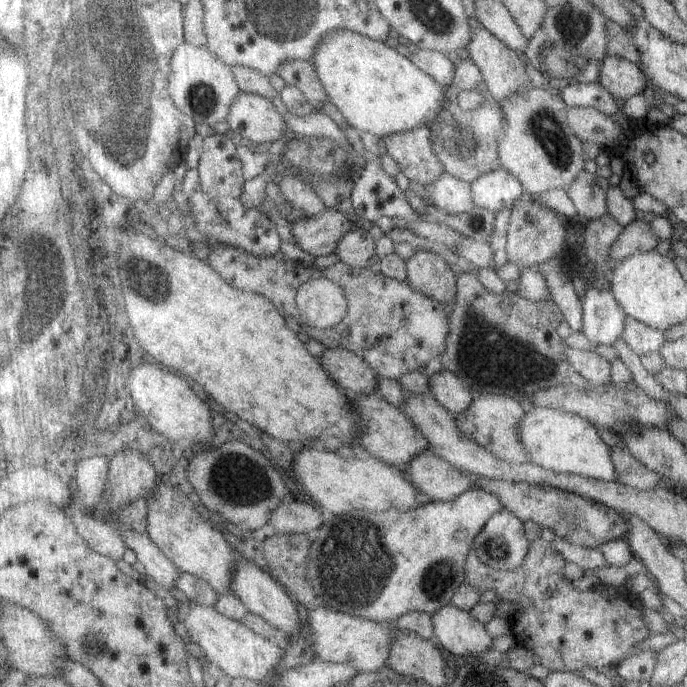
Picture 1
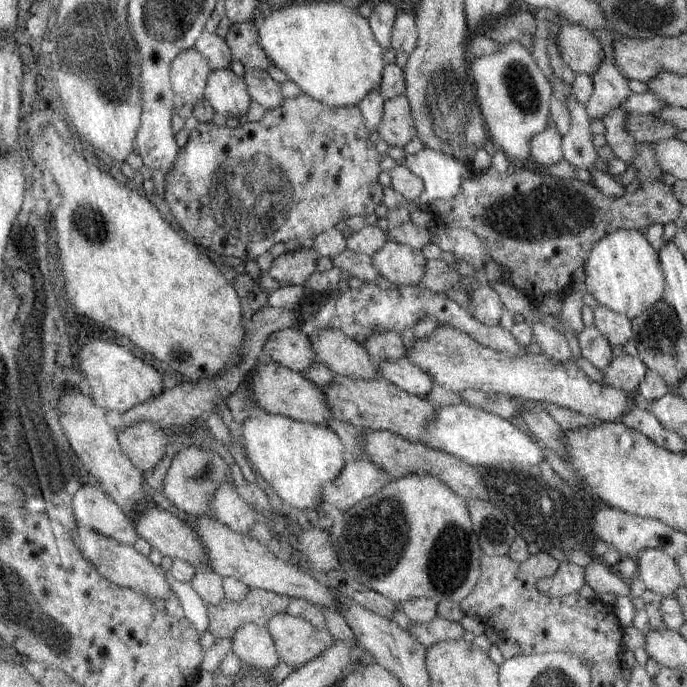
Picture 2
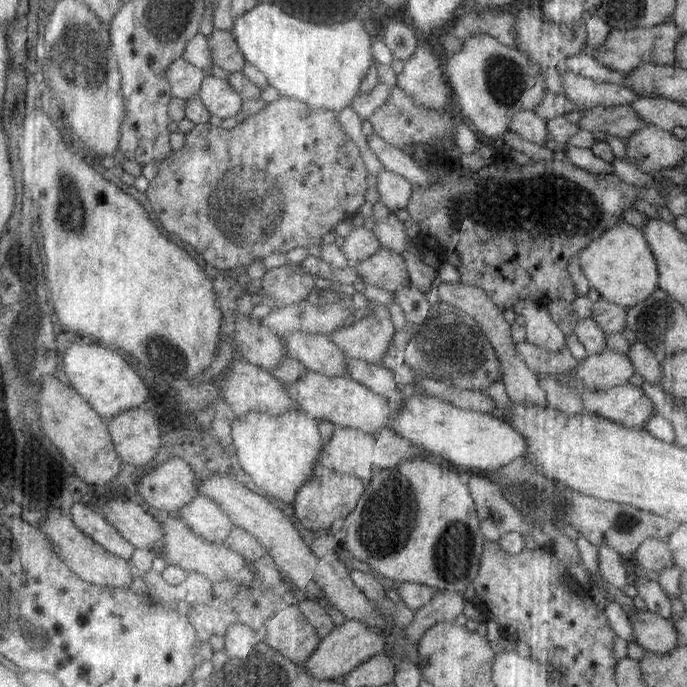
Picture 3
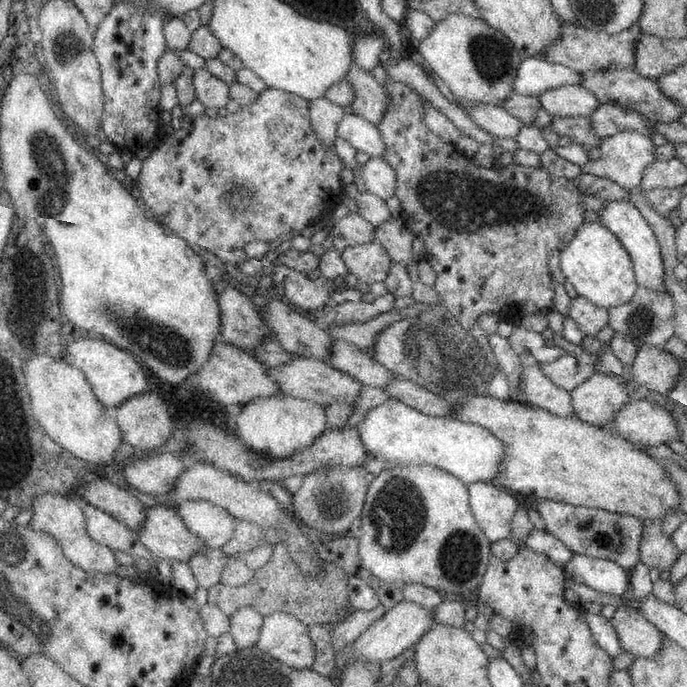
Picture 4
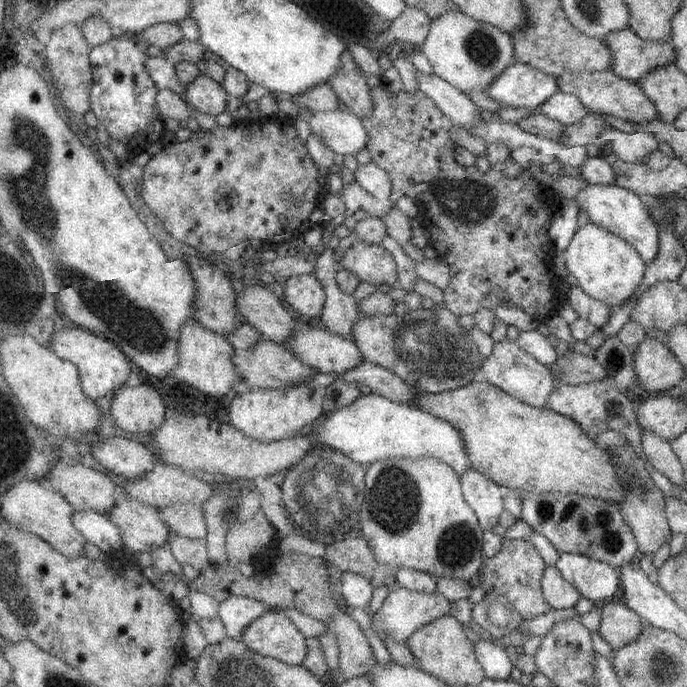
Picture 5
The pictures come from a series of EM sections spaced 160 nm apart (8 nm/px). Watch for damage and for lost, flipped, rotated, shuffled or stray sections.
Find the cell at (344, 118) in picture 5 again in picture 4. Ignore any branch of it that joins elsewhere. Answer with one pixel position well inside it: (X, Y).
(354, 130)

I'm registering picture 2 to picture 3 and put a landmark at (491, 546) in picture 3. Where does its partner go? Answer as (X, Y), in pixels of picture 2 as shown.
(487, 553)

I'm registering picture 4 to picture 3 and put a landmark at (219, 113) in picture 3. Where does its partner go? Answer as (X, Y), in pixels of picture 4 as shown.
(213, 103)

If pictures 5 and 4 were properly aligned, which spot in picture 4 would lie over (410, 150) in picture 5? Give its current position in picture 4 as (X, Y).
(407, 146)

